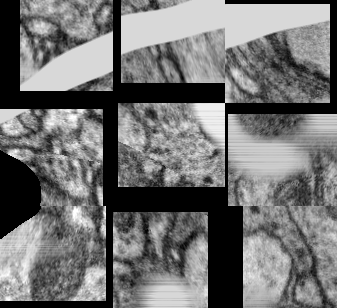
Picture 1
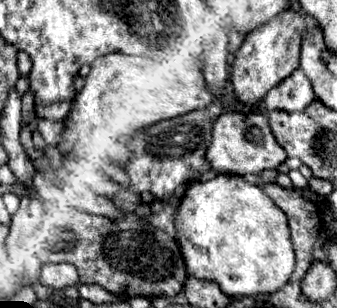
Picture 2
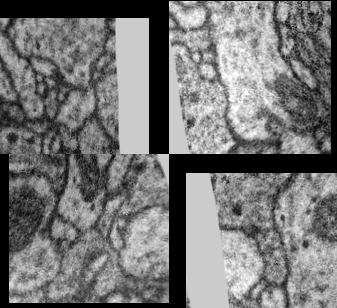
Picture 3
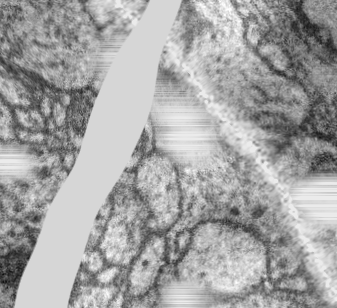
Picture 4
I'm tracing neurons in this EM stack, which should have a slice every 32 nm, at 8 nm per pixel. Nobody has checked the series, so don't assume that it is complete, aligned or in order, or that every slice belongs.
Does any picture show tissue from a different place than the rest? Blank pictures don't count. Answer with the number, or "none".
2

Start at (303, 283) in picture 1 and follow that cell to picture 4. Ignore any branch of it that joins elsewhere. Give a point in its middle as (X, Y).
(296, 283)

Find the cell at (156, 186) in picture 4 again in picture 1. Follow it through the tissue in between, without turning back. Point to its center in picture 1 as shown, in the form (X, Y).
(125, 126)

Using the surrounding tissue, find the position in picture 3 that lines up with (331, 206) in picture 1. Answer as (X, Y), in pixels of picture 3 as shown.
(317, 224)

